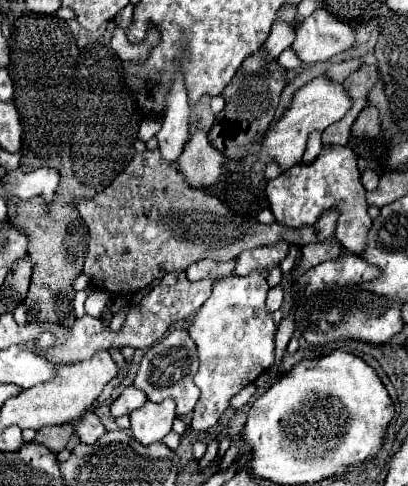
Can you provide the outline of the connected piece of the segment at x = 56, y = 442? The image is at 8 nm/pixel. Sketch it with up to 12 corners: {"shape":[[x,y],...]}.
{"shape":[[73,427],[39,429],[35,443],[59,453],[73,437]]}

